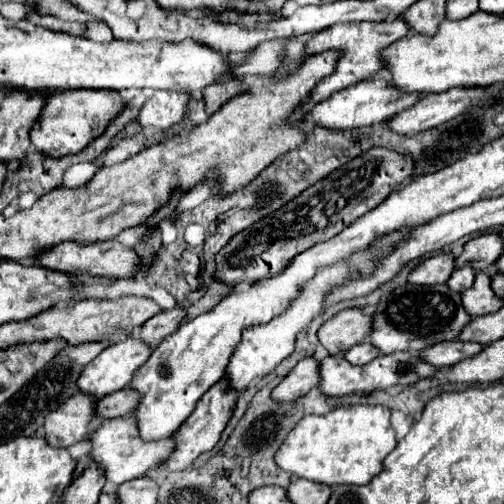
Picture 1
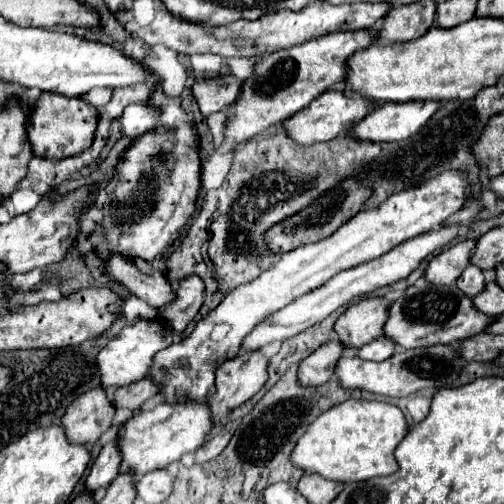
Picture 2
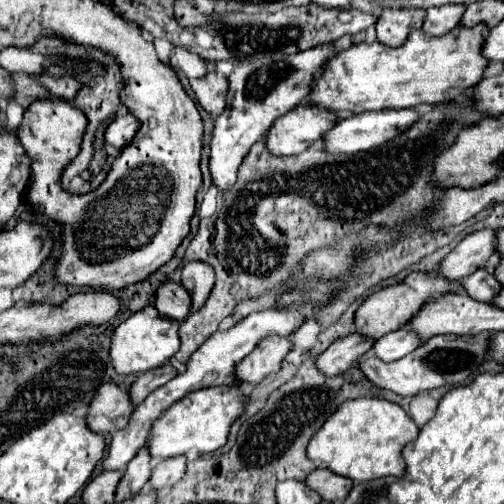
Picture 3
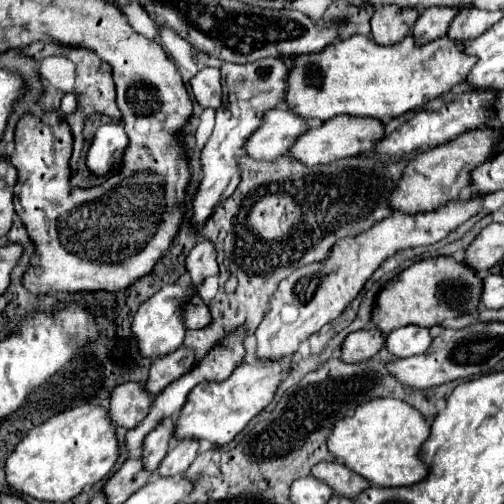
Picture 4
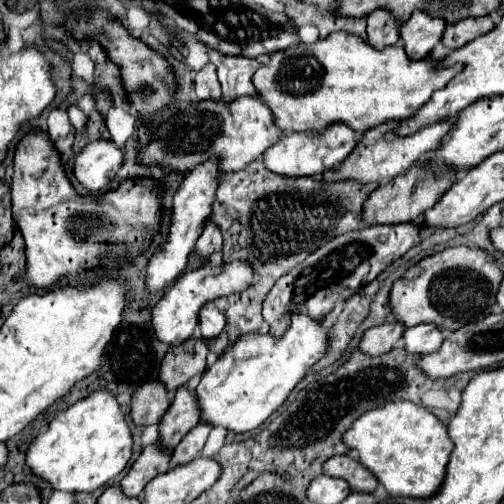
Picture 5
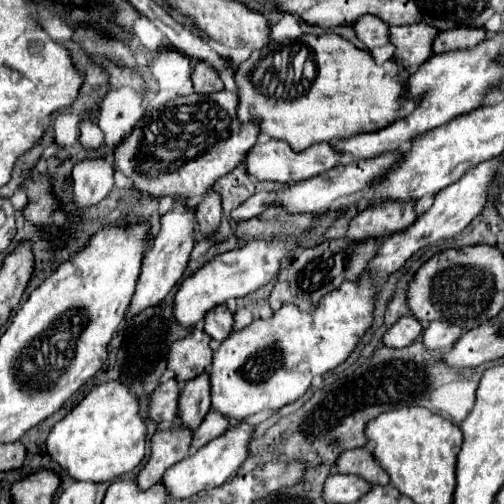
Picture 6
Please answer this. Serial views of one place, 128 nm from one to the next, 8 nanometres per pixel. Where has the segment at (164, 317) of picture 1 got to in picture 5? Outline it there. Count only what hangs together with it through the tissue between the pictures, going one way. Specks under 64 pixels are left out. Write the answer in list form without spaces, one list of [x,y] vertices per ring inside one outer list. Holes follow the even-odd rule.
[[[208,222],[202,236],[196,242],[196,250],[200,256],[212,256],[222,250],[222,232],[214,222]]]

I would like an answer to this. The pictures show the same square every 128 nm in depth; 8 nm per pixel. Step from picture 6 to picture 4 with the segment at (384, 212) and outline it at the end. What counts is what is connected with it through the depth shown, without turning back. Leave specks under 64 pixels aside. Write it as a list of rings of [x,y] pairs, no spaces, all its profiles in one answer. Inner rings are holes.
[[[476,128],[472,132],[460,134],[456,140],[444,146],[436,146],[432,150],[416,154],[416,160],[412,158],[406,164],[404,176],[398,180],[398,186],[394,188],[394,194],[388,200],[388,204],[392,204],[392,212],[420,214],[420,212],[436,210],[438,206],[456,200],[462,194],[462,190],[470,186],[472,168],[476,168],[490,156],[490,150],[500,138],[502,138],[500,130]]]

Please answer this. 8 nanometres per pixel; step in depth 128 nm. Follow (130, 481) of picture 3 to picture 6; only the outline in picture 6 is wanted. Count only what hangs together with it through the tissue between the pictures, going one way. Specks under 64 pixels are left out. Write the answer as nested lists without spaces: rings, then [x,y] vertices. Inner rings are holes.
[[[202,372],[194,380],[188,380],[180,394],[180,410],[178,416],[184,426],[190,426],[196,430],[204,416],[210,410],[210,384],[208,384],[208,372]]]

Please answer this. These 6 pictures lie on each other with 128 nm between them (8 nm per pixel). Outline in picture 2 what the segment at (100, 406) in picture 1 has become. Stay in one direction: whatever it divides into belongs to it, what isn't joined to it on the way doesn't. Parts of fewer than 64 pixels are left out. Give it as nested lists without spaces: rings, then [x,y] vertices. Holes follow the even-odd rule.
[[[146,376],[144,380],[136,380],[136,384],[128,384],[124,388],[118,388],[114,394],[114,406],[116,408],[130,408],[138,410],[148,398],[152,398],[160,388]]]

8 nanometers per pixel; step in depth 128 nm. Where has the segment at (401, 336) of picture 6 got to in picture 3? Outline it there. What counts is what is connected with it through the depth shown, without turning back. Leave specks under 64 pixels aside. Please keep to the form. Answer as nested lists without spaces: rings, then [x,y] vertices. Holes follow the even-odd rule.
[[[348,334],[330,344],[330,348],[316,358],[316,364],[328,376],[342,374],[348,368],[352,368],[372,348],[372,344],[374,344],[372,338],[360,334]]]

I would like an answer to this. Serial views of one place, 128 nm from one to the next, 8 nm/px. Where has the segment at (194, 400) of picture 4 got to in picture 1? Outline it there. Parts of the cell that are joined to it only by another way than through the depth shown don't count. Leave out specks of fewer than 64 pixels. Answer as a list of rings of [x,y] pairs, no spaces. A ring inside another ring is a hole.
[[[122,416],[116,420],[106,420],[90,438],[92,442],[92,458],[94,462],[104,466],[106,480],[120,486],[128,480],[144,476],[148,470],[154,470],[156,466],[164,464],[166,458],[174,452],[174,436],[164,438],[164,440],[154,440],[154,442],[144,442],[140,440],[138,428],[136,428],[136,418],[134,416]]]

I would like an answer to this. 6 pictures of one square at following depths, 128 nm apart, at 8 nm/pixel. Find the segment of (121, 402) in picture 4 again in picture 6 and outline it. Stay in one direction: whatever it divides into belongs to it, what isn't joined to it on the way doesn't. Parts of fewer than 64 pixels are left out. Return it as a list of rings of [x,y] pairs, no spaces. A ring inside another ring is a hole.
[[[172,378],[168,382],[162,382],[150,396],[148,416],[154,422],[176,422],[178,420],[178,398],[180,398],[180,386]]]

